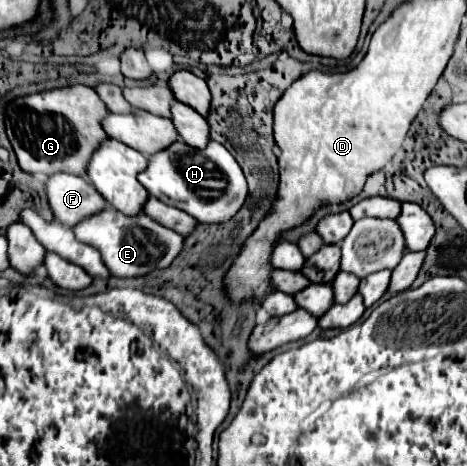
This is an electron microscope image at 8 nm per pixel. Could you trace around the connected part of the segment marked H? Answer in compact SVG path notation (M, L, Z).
M181 140L171 144L167 150L161 150L149 158L149 166L139 174L139 182L151 196L187 212L203 224L229 222L247 198L247 180L241 166L227 148L213 140L205 150L191 148Z

